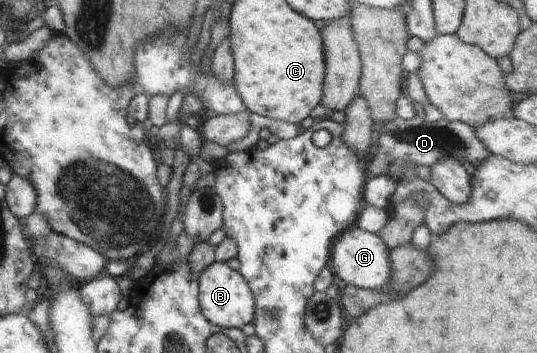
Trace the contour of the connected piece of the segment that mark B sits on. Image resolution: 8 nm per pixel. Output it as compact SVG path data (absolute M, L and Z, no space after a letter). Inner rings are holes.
M218 261L199 274L199 305L208 321L229 329L241 329L252 322L256 308L254 295L243 276L227 263Z

